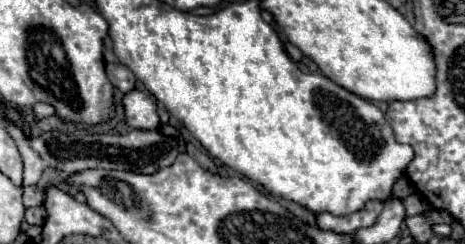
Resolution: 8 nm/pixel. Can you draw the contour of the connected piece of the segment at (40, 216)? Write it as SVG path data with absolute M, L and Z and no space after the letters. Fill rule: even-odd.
M37 206L37 208L29 208L25 210L25 220L29 224L43 224L47 218L47 210L43 206Z

